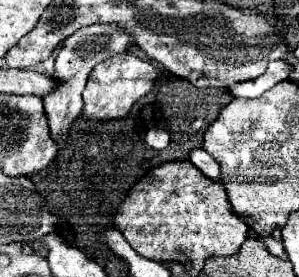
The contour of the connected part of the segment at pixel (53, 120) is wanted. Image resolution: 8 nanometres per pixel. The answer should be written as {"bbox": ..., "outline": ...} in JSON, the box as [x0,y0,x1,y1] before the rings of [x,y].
{"bbox":[44,23,134,153],"outline":[[[112,23],[82,27],[80,31],[76,31],[72,37],[68,37],[62,43],[62,49],[60,49],[58,61],[56,61],[56,69],[54,69],[54,77],[60,83],[60,87],[52,95],[44,97],[44,111],[48,117],[48,125],[50,125],[50,135],[58,145],[58,153],[62,153],[62,147],[68,139],[70,125],[82,111],[82,91],[84,91],[90,71],[104,59],[110,59],[116,53],[128,51],[132,47],[132,43],[134,43],[134,37],[128,31],[122,31],[118,25],[112,25]]]}

